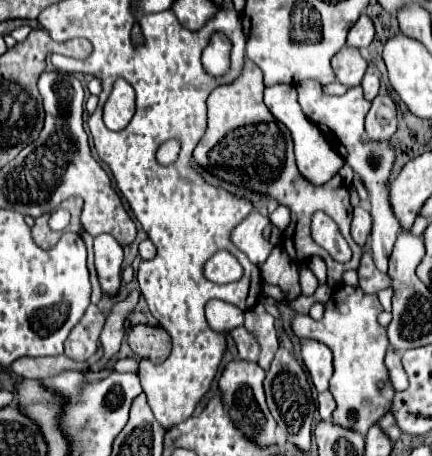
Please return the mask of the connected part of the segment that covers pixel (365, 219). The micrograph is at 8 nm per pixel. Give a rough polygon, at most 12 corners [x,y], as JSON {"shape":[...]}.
{"shape":[[357,206],[351,236],[365,246],[371,234],[371,214]]}

